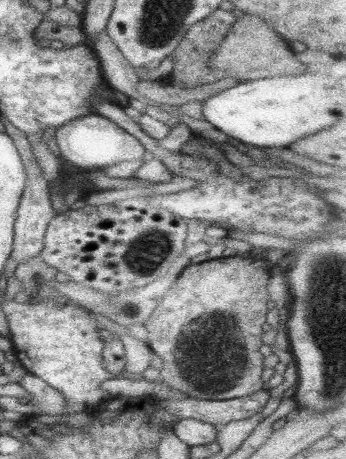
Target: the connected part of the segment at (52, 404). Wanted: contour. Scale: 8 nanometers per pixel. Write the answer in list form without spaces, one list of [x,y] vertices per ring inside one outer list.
[[[26,372],[19,380],[19,384],[26,390],[27,396],[30,396],[30,398],[32,396],[30,403],[35,406],[34,414],[69,415],[65,412],[64,394],[44,382],[41,378]]]

